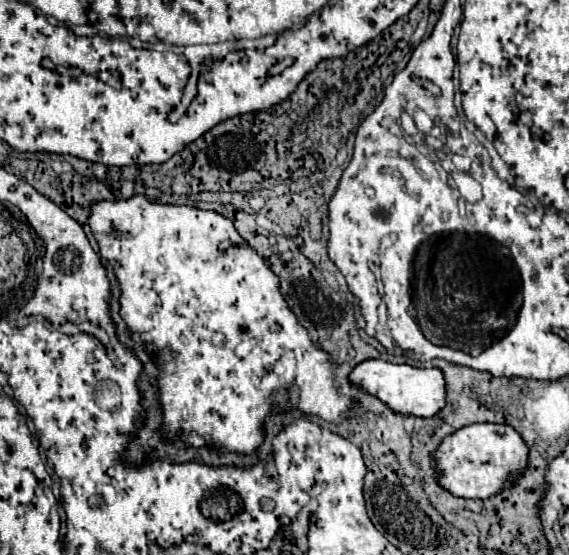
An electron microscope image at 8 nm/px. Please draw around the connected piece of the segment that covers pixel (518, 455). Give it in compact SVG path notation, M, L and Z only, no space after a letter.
M475 423L459 429L445 437L437 449L439 461L439 483L457 497L489 499L501 493L527 469L529 447L523 437L511 425L497 423Z

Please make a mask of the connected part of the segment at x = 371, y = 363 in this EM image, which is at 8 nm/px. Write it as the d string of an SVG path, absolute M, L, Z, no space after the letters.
M369 359L359 363L349 375L353 383L359 383L367 393L385 401L395 413L415 415L415 417L433 417L445 407L445 377L441 369L419 369L411 365L397 365L383 359Z

